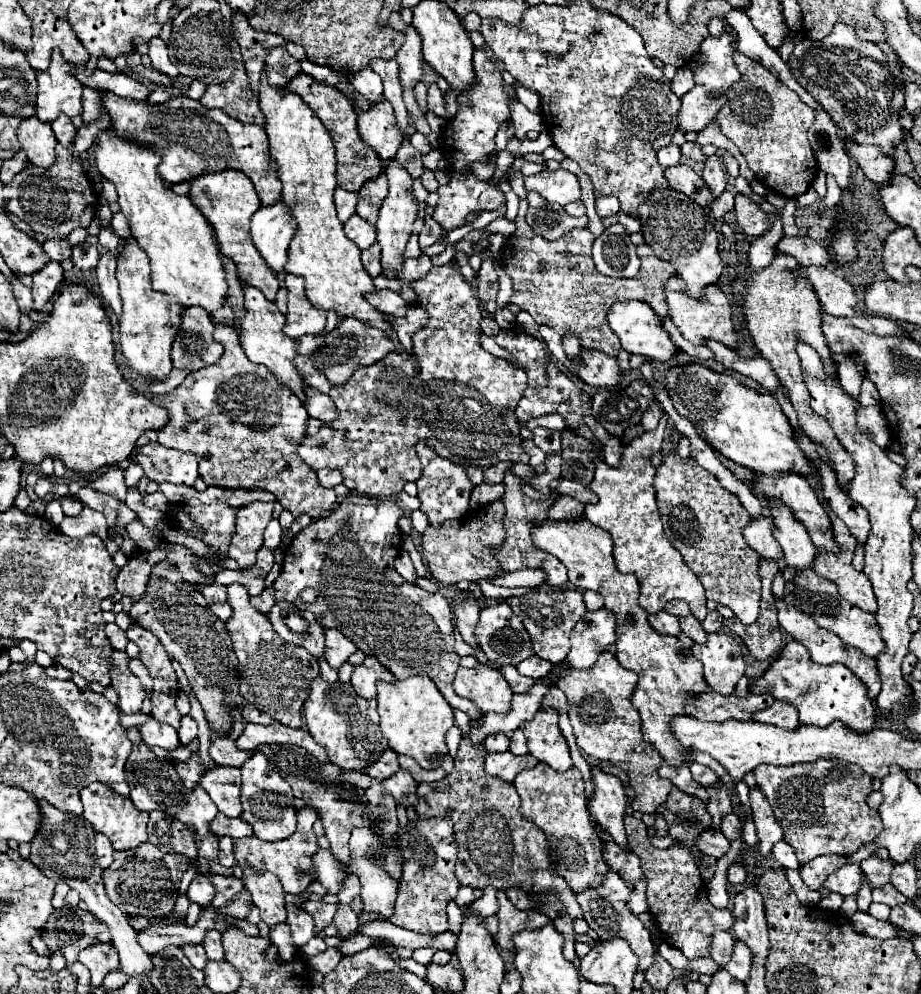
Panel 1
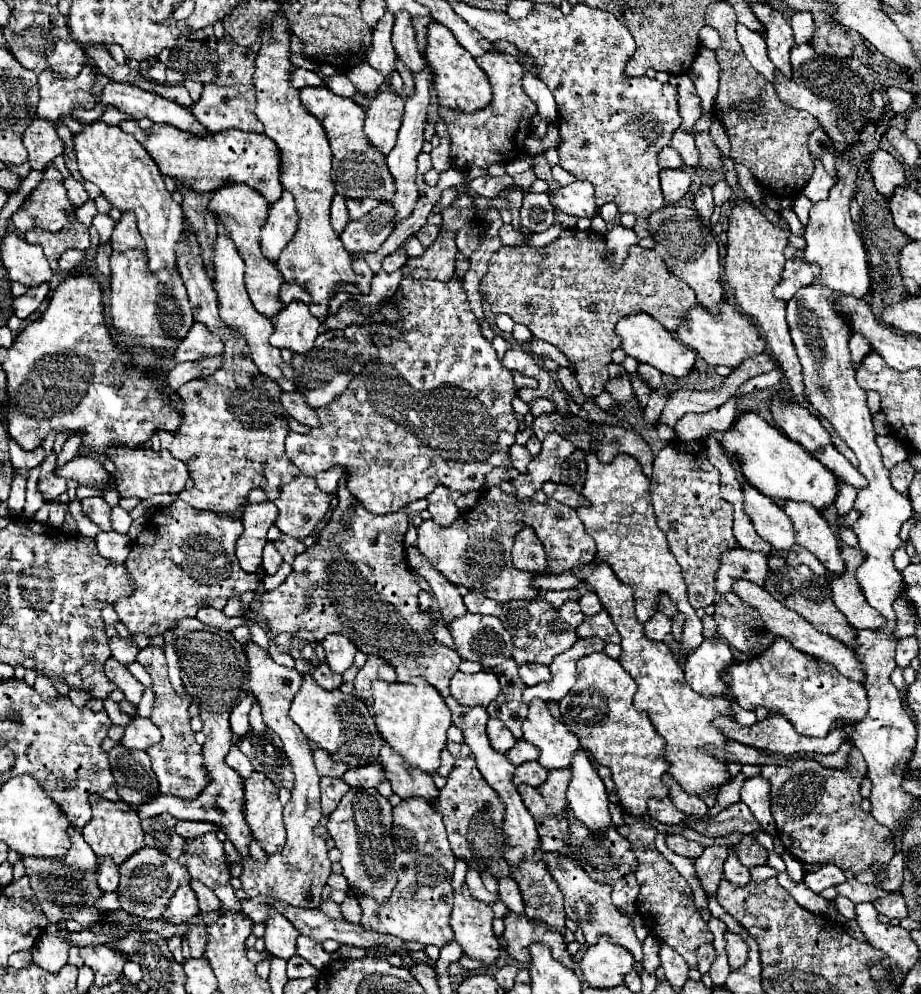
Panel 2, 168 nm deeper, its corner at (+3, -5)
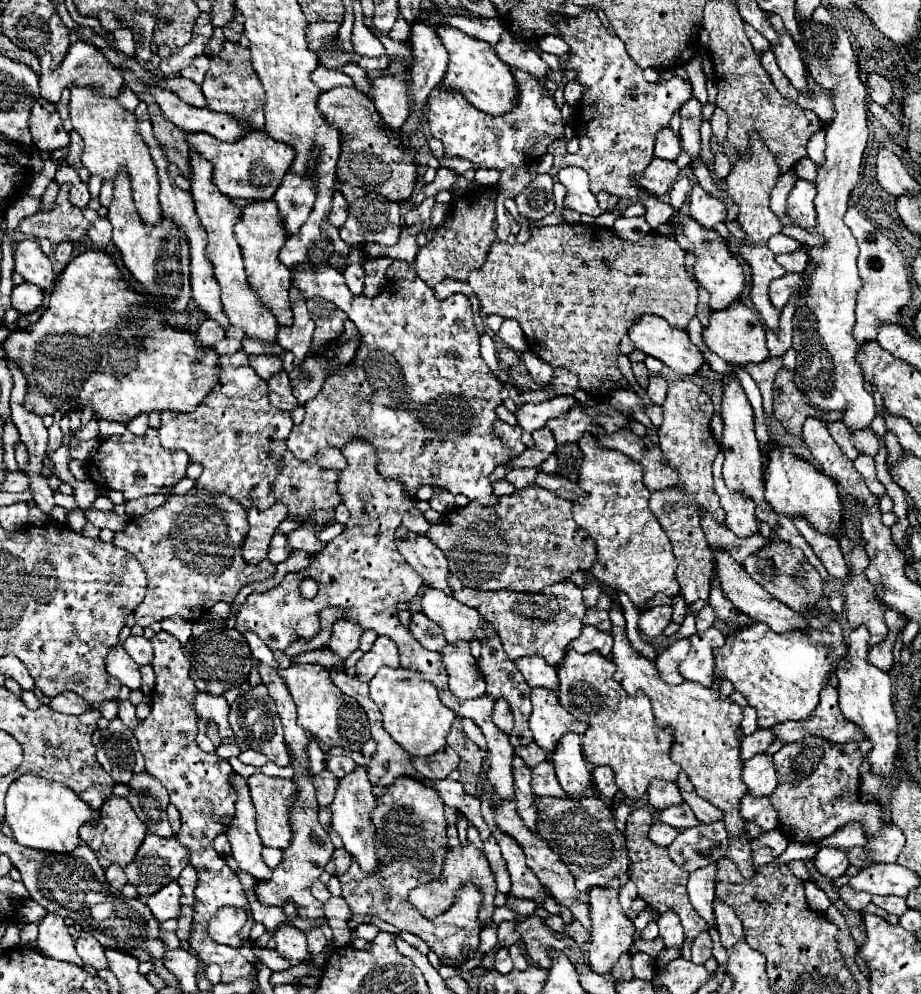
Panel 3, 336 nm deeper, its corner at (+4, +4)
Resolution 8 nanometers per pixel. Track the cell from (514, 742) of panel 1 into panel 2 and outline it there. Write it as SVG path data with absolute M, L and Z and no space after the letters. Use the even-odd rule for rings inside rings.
M519 740L519 742L507 752L507 758L509 758L509 762L511 762L513 766L519 766L519 764L523 764L523 762L533 762L533 760L537 760L537 758L539 758L539 750L537 750L533 744L529 744L529 742L525 742L525 740Z

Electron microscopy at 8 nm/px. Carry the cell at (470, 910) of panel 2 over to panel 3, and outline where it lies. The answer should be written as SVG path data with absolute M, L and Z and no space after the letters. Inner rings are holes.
M460 845L456 849L448 849L446 853L446 863L444 863L444 871L438 879L434 879L434 883L426 883L422 887L416 887L414 891L410 891L410 903L414 907L418 907L420 913L424 913L426 917L436 917L442 915L444 911L448 911L454 905L454 899L458 895L458 891L466 885L466 883L474 883L480 893L482 893L482 905L480 905L480 917L492 917L494 915L494 897L496 897L496 881L494 875L490 871L490 865L486 863L486 857L482 851L478 851L474 845Z

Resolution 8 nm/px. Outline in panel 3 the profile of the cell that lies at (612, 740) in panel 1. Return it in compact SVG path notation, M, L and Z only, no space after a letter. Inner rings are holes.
M570 651L566 659L562 661L562 667L558 671L560 677L560 689L558 689L558 699L560 705L572 713L574 719L588 723L586 733L582 735L582 751L584 757L592 765L608 765L614 771L616 785L624 793L624 797L630 799L640 799L646 791L652 779L664 779L664 781L676 781L680 767L670 759L670 731L658 729L654 723L654 711L652 711L652 701L646 695L630 697L618 681L614 681L616 665L612 659L604 657L600 651L592 653L576 653Z

